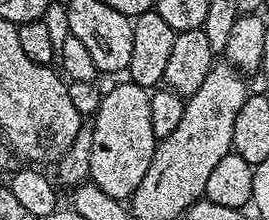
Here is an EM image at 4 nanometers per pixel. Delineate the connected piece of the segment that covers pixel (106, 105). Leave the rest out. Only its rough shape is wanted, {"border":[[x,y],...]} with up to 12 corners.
{"border":[[148,89],[103,92],[90,183],[130,201],[157,141]]}

